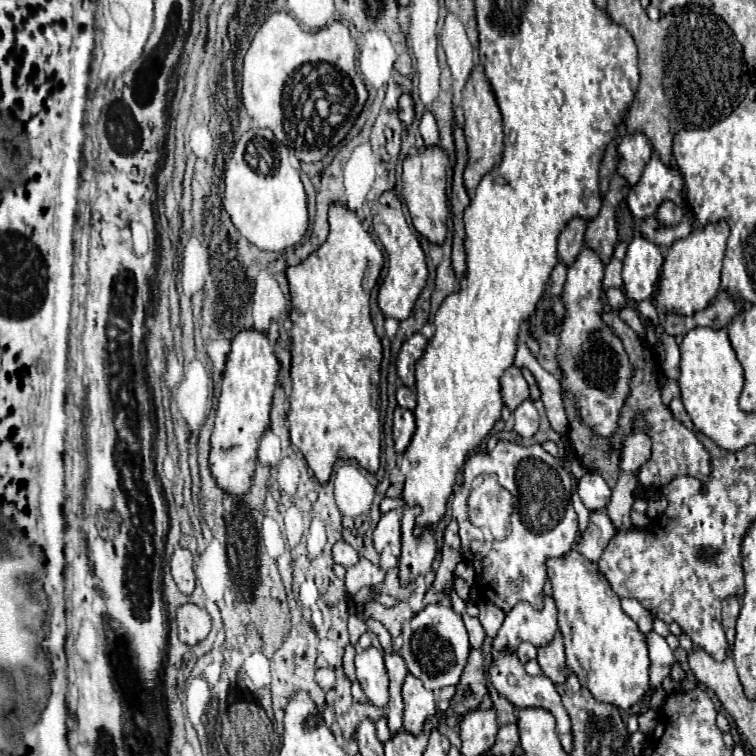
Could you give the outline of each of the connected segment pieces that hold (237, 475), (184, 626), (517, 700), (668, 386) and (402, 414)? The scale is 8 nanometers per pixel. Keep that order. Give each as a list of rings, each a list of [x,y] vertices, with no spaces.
[[[244,330],[234,338],[232,350],[226,360],[222,392],[218,398],[208,462],[218,488],[236,498],[246,496],[252,486],[258,462],[258,444],[262,434],[270,428],[270,406],[278,370],[280,364],[274,352],[274,344],[268,340],[266,334],[260,334],[256,330]]]
[[[182,604],[178,608],[178,634],[186,644],[198,644],[210,632],[210,616],[196,604]]]
[[[498,654],[498,658],[492,662],[492,668],[490,668],[490,676],[492,676],[492,682],[496,686],[496,690],[506,698],[510,700],[516,708],[544,708],[548,712],[554,714],[556,718],[556,724],[558,724],[558,736],[560,736],[560,742],[564,746],[564,750],[570,754],[572,752],[572,728],[570,728],[570,716],[568,712],[564,710],[562,706],[562,700],[560,700],[560,694],[556,692],[556,686],[552,684],[550,678],[546,676],[530,676],[526,674],[524,666],[520,664],[520,660],[516,658],[516,654]]]
[[[666,380],[664,386],[661,390],[662,401],[664,402],[666,407],[669,407],[672,399],[676,397],[680,397],[680,388],[677,381]]]
[[[396,408],[394,410],[394,444],[396,444],[396,452],[406,450],[406,446],[412,440],[414,430],[416,430],[414,414],[406,408]]]

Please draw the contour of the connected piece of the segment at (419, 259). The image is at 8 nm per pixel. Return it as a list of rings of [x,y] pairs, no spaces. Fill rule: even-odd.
[[[384,192],[372,204],[372,216],[374,216],[374,220],[372,220],[374,232],[380,238],[384,250],[388,254],[388,274],[378,288],[378,306],[386,318],[394,318],[400,322],[400,320],[408,318],[408,314],[414,308],[414,302],[418,300],[418,296],[426,284],[428,270],[426,270],[424,250],[420,246],[418,236],[414,234],[414,230],[406,222],[404,212],[402,212],[402,202],[396,194]]]

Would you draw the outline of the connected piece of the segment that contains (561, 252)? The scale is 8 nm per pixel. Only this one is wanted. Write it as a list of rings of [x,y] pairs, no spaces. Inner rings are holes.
[[[576,216],[572,218],[564,232],[558,238],[558,258],[560,262],[564,262],[566,266],[572,266],[572,262],[576,260],[576,256],[580,254],[582,246],[584,246],[584,232],[586,232],[586,220]]]

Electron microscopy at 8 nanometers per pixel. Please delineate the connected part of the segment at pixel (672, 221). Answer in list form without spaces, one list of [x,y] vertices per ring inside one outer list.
[[[662,202],[658,212],[656,212],[658,222],[664,226],[678,226],[682,216],[684,216],[684,210],[678,208],[674,202]]]

